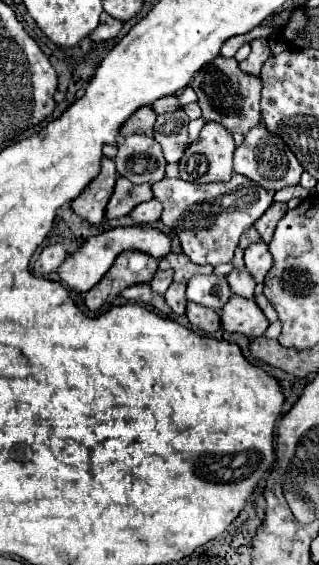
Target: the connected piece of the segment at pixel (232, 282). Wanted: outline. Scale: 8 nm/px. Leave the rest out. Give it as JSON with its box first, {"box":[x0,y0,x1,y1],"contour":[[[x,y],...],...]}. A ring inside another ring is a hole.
{"box":[229,268,255,298],"contour":[[[235,268],[229,276],[229,286],[231,286],[231,292],[237,294],[237,296],[243,296],[243,298],[253,298],[253,290],[255,290],[255,280],[253,276],[245,270],[245,268]]]}

